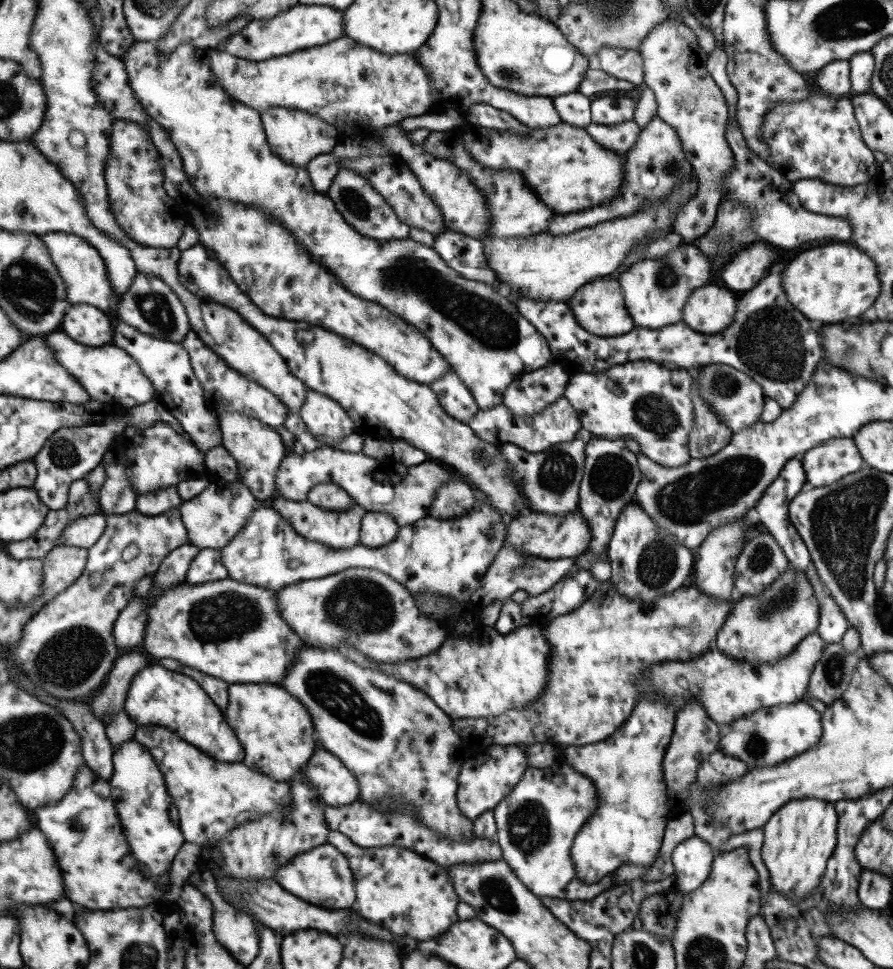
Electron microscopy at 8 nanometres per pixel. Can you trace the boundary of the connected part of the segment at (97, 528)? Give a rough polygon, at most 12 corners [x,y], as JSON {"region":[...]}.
{"region":[[104,515],[76,518],[54,546],[88,549],[101,536]]}

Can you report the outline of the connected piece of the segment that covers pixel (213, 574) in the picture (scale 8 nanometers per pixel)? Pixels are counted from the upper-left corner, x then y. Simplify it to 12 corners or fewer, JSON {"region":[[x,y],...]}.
{"region":[[198,549],[184,581],[203,584],[228,577],[218,549]]}

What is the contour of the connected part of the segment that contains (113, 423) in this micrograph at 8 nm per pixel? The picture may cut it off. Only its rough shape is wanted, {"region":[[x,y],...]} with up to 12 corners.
{"region":[[155,400],[103,424],[61,428],[32,461],[32,489],[50,510],[67,504],[126,429],[178,421]]}

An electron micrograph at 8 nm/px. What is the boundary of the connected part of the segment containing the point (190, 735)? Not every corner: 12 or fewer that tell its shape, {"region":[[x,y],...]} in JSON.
{"region":[[138,670],[122,708],[213,760],[243,747],[197,682]]}

